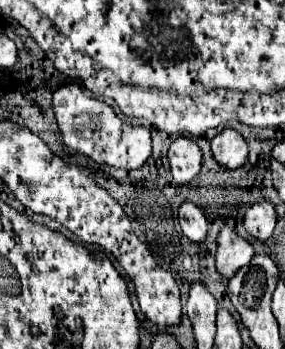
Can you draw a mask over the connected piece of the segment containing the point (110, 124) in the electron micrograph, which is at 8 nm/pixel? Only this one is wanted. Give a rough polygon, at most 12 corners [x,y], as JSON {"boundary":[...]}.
{"boundary":[[76,83],[52,107],[66,147],[96,163],[138,169],[146,127],[120,121]]}

